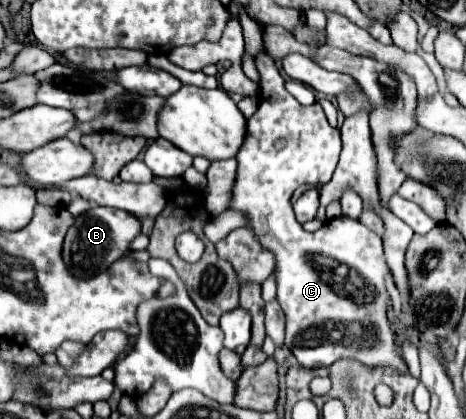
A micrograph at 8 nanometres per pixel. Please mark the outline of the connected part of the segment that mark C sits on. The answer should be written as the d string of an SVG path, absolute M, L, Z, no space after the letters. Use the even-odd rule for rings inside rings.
M262 50L254 58L254 62L260 74L258 86L262 104L258 112L248 120L246 142L236 156L238 174L234 182L232 208L244 212L250 218L250 228L254 228L258 242L276 256L276 298L286 314L286 346L306 368L322 368L334 364L340 358L352 358L370 368L382 366L392 368L396 372L404 372L408 370L408 366L396 350L396 342L388 322L390 296L384 282L388 266L384 262L382 240L358 220L344 215L326 222L315 232L307 232L292 214L290 196L298 186L326 184L332 178L340 154L340 130L328 124L324 110L318 102L314 102L312 106L302 106L294 96L286 92L284 78L280 76L274 60L268 56L266 50Z

